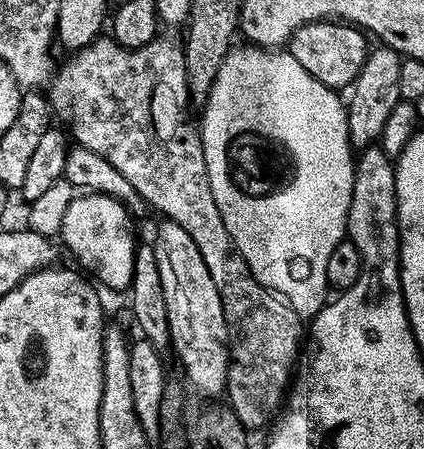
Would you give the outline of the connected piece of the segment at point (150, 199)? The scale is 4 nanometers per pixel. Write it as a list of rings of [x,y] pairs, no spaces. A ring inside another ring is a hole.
[[[99,37],[90,44],[89,47],[81,47],[79,51],[73,52],[69,56],[70,59],[58,72],[54,75],[54,80],[50,83],[50,91],[48,90],[48,98],[50,106],[55,112],[63,111],[70,118],[69,132],[77,146],[86,147],[94,153],[98,153],[100,157],[104,157],[108,164],[118,169],[124,175],[125,180],[136,189],[140,196],[143,197],[147,205],[155,212],[159,211],[162,217],[169,222],[180,225],[180,229],[186,230],[188,237],[192,237],[192,241],[196,241],[196,249],[200,249],[200,257],[204,257],[204,265],[208,265],[208,273],[212,276],[212,281],[216,285],[216,293],[220,293],[220,305],[224,305],[224,321],[228,325],[228,337],[230,338],[230,368],[226,374],[225,398],[228,400],[228,406],[242,426],[247,432],[254,433],[262,426],[269,424],[271,420],[279,414],[280,408],[284,403],[284,396],[287,394],[288,388],[292,382],[292,372],[295,370],[300,354],[300,348],[304,343],[304,319],[292,310],[289,303],[281,295],[274,294],[258,280],[258,278],[250,272],[249,265],[246,264],[246,258],[242,256],[237,245],[234,243],[234,235],[231,228],[226,226],[224,217],[220,213],[220,209],[216,205],[216,197],[210,191],[210,176],[208,175],[208,167],[204,161],[204,149],[202,148],[202,137],[197,126],[190,124],[190,111],[186,106],[191,106],[192,100],[189,93],[188,77],[185,76],[185,53],[183,44],[177,39],[162,39],[163,37],[155,37],[148,45],[144,45],[140,49],[128,49],[121,47],[113,37]]]

